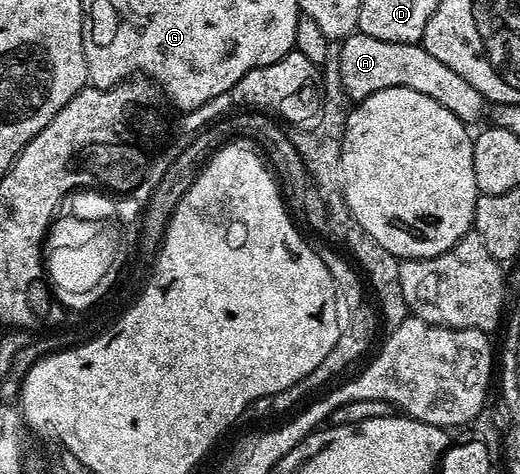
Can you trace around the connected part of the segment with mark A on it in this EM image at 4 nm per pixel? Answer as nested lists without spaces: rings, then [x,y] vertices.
[[[355,31],[352,36],[341,42],[339,49],[342,50],[339,53],[337,50],[336,64],[342,80],[342,92],[347,98],[351,97],[351,102],[363,101],[368,95],[372,95],[376,91],[384,91],[388,87],[408,87],[412,91],[420,91],[420,95],[428,95],[428,99],[436,99],[436,103],[448,107],[448,111],[452,111],[452,115],[456,115],[456,119],[460,119],[467,127],[474,127],[474,124],[486,113],[488,102],[482,93],[476,91],[476,87],[468,79],[464,79],[464,75],[456,75],[456,71],[452,71],[452,67],[444,67],[444,63],[440,63],[440,59],[436,59],[436,55],[428,55],[428,51],[420,43],[412,45],[392,43],[384,39],[372,39],[372,35],[364,35]]]

